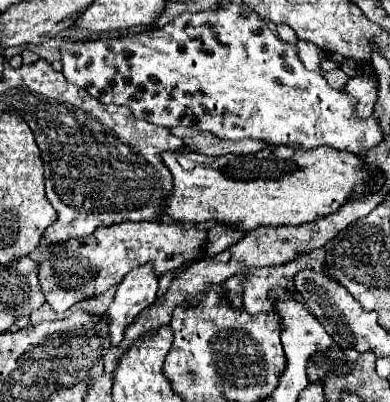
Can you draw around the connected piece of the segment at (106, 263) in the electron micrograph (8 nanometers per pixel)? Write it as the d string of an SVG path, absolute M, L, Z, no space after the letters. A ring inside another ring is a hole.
M125 221L121 225L111 225L111 227L99 227L93 235L83 237L83 239L69 239L69 243L57 243L57 245L43 245L37 253L37 263L39 263L39 283L41 289L45 293L47 303L51 305L53 311L63 313L67 311L71 305L91 297L91 295L99 295L105 293L109 287L119 285L121 279L135 269L137 265L143 265L147 261L153 261L155 265L155 273L163 275L171 269L181 267L183 263L191 261L191 259L199 259L201 255L201 247L205 243L205 231L199 231L195 225L187 223L187 225L177 225L177 223L133 223L133 221Z

